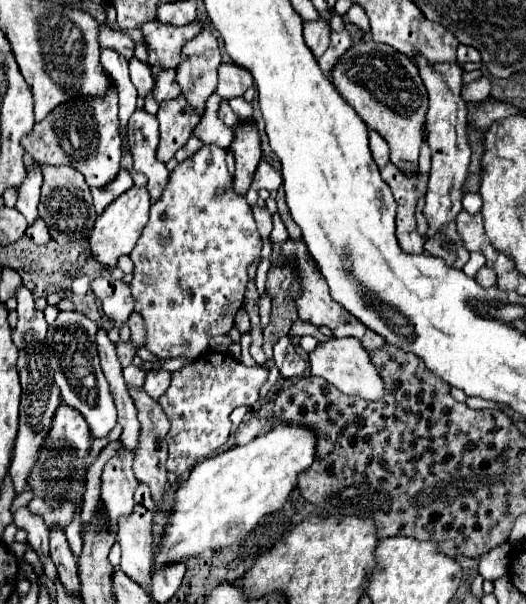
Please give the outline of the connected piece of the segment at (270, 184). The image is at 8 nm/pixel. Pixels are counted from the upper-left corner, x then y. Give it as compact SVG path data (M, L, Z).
M262 159L260 165L258 165L258 169L256 169L256 173L254 173L254 179L252 179L250 189L246 191L248 203L254 207L254 205L258 203L258 191L260 191L260 189L276 191L276 189L280 187L280 183L282 183L282 175L280 175L270 163L266 163L266 161Z

